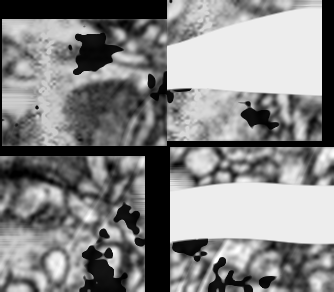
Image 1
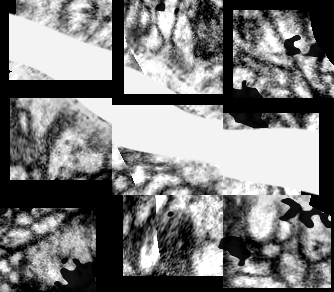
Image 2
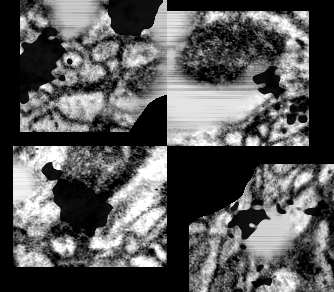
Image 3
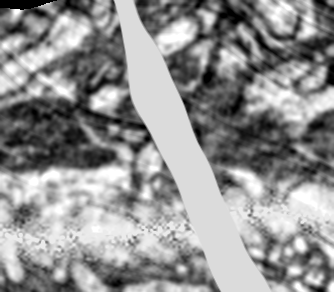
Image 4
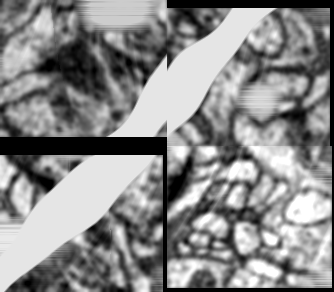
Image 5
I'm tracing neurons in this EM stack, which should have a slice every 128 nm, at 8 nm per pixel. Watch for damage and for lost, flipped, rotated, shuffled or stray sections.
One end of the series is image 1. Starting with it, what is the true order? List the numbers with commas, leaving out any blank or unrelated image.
1, 2, 3, 4, 5

